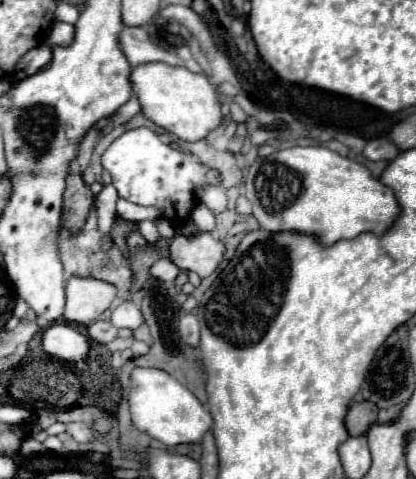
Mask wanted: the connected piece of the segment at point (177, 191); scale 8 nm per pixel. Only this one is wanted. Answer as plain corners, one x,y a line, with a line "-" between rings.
147,127
129,129
121,137
117,137
103,153
101,163
111,173
119,197
137,205
151,205
161,209
163,215
175,225
187,221
191,209
197,205
197,187
205,183
221,185
217,171
197,163
191,153
165,145
159,135

